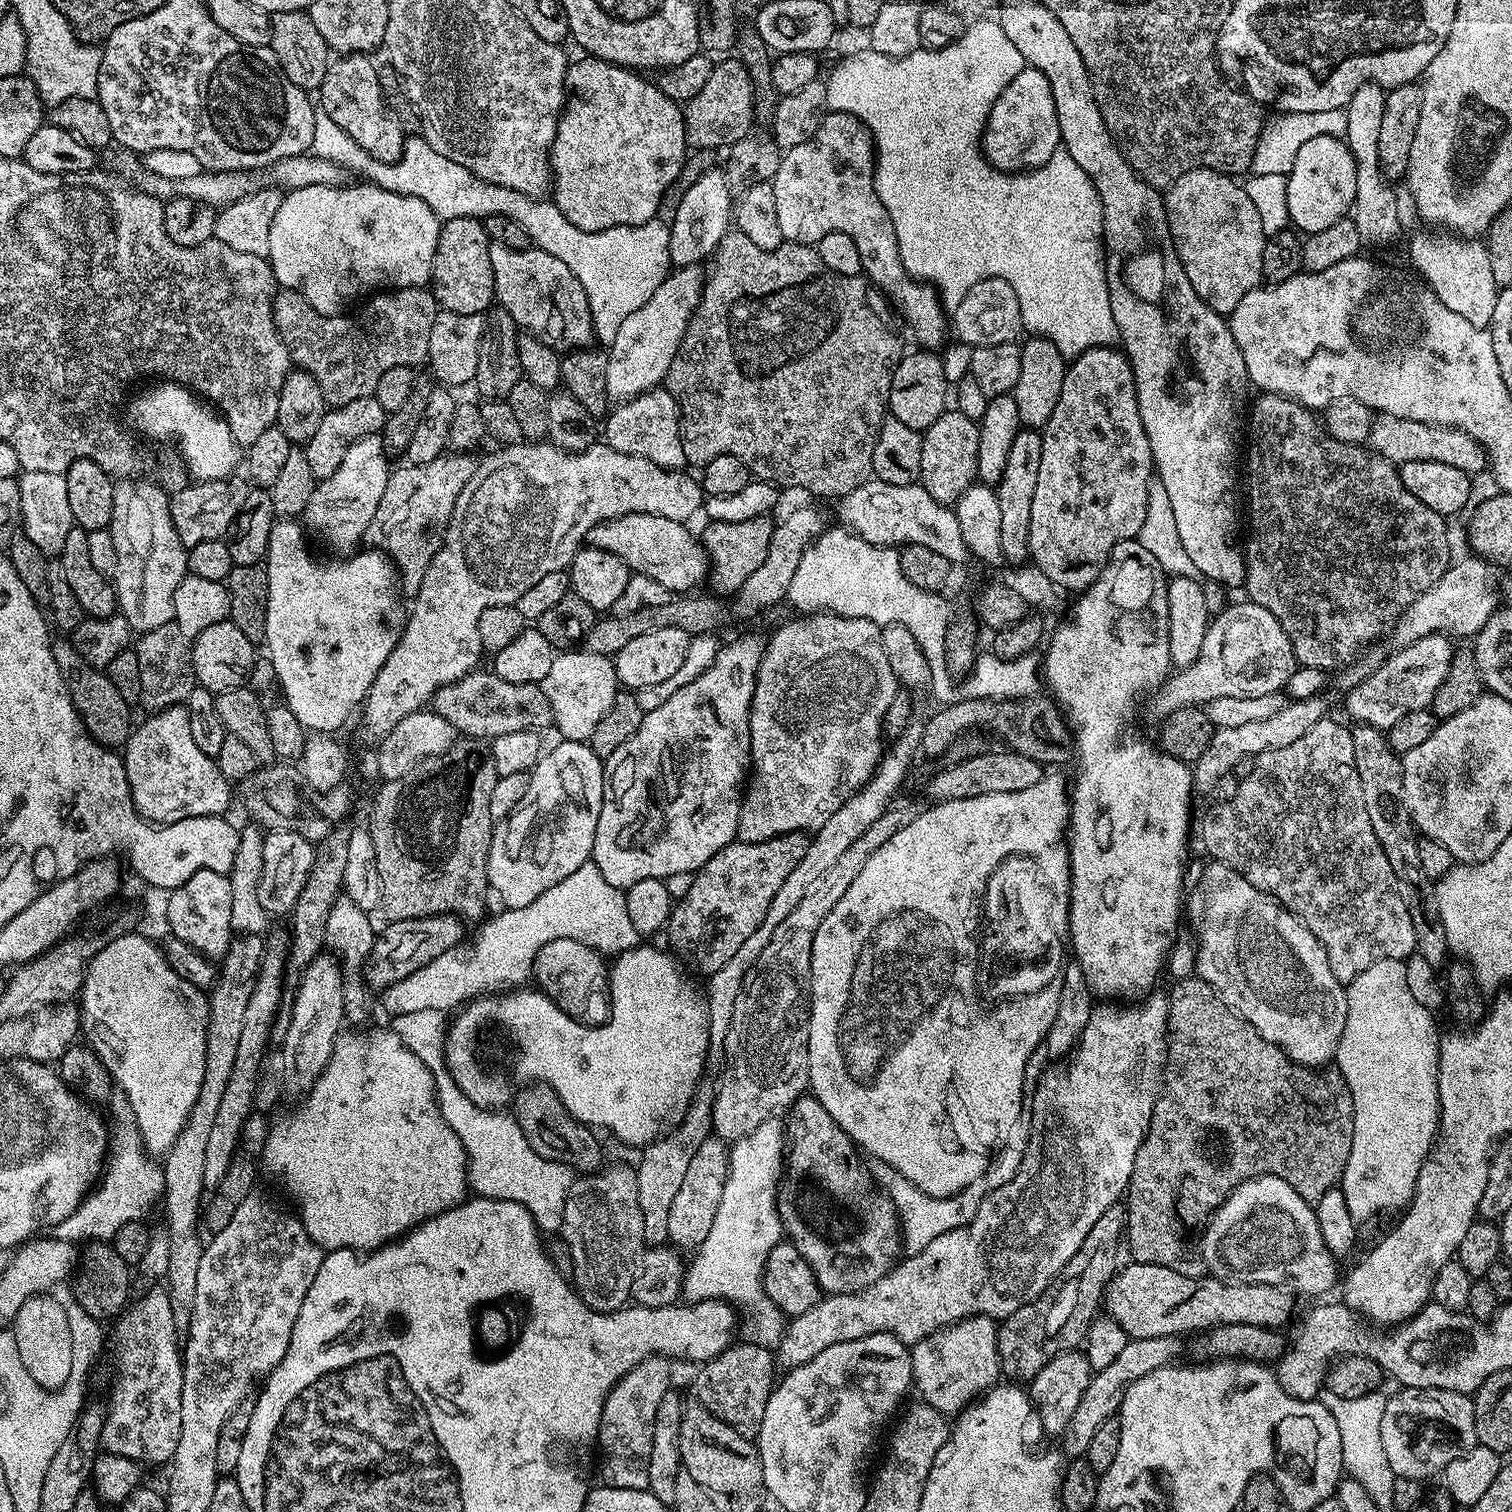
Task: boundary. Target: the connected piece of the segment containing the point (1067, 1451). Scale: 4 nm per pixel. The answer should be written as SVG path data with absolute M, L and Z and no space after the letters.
M1163 1336L1162 1338L1129 1339L1126 1346L1106 1366L1106 1370L1095 1373L1092 1381L1086 1386L1086 1394L1082 1394L1082 1402L1078 1402L1074 1410L1074 1418L1070 1418L1070 1426L1066 1426L1062 1437L1062 1452L1068 1458L1080 1458L1087 1453L1090 1441L1094 1438L1094 1430L1102 1426L1102 1422L1113 1419L1119 1413L1120 1403L1126 1390L1138 1378L1150 1374L1159 1368L1166 1368L1177 1363L1176 1358L1183 1352L1185 1341L1179 1336Z

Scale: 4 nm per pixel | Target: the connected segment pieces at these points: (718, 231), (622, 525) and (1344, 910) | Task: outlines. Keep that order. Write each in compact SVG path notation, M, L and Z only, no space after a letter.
M713 170L702 174L702 178L698 178L690 190L686 190L682 202L678 202L678 214L674 214L674 222L670 226L670 258L673 265L707 261L720 245L720 239L728 235L733 216L734 193L728 187L723 171Z
M635 512L634 514L618 516L613 520L607 520L598 526L594 526L588 531L586 540L591 547L601 548L618 558L622 558L622 562L633 573L646 574L646 578L654 578L654 582L662 582L662 586L666 586L666 590L670 590L673 594L688 594L699 589L696 587L703 580L705 583L710 572L708 551L705 550L703 543L698 539L697 533L695 536L688 527L687 523L662 518L658 514Z
M1325 718L1314 726L1310 726L1310 730L1306 730L1306 734L1302 734L1302 738L1298 738L1298 742L1290 742L1290 746L1282 746L1278 750L1261 752L1259 756L1255 757L1253 764L1256 765L1249 770L1248 777L1245 775L1241 779L1234 798L1213 803L1213 808L1204 816L1204 825L1200 828L1200 836L1204 839L1205 850L1212 855L1209 857L1217 864L1225 864L1238 870L1238 874L1242 874L1242 878L1246 878L1246 882L1250 882L1258 890L1269 892L1279 904L1291 910L1312 931L1314 938L1318 938L1321 946L1327 950L1330 970L1334 970L1334 978L1338 978L1340 984L1345 986L1351 984L1354 978L1358 978L1358 974L1362 974L1362 970L1366 970L1366 966L1374 966L1374 962L1407 961L1408 955L1413 955L1416 952L1414 922L1410 922L1410 910L1400 893L1398 878L1394 878L1394 870L1390 870L1390 858L1386 858L1386 854L1378 842L1378 834L1374 834L1374 826L1370 826L1366 802L1362 798L1362 782L1358 778L1358 766L1354 758L1352 728L1348 726L1343 728L1338 721Z

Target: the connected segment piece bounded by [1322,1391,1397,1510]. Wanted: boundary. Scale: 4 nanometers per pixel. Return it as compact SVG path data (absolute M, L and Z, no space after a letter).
M1329 1391L1322 1396L1323 1407L1328 1408L1330 1414L1334 1414L1334 1422L1338 1422L1343 1471L1351 1479L1362 1482L1362 1486L1366 1486L1366 1494L1370 1494L1382 1510L1392 1508L1397 1478L1394 1470L1390 1470L1390 1462L1386 1462L1386 1450L1382 1450L1382 1414L1387 1401L1388 1396L1383 1391L1362 1394L1362 1398L1338 1398L1338 1394Z

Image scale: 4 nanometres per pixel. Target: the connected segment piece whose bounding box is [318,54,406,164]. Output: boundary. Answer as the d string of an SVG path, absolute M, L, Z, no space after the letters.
M344 54L333 59L318 90L319 107L330 118L334 118L334 122L338 122L338 126L342 126L342 130L346 130L350 138L354 138L354 142L366 150L366 154L383 164L393 164L404 155L406 132L400 129L396 121L399 119L384 102L377 65L372 65L368 60L371 59L364 54Z

